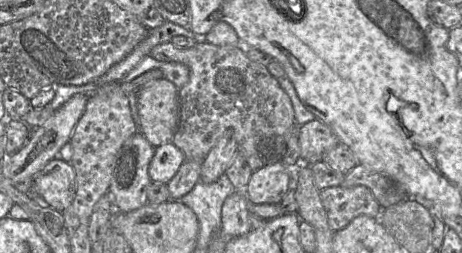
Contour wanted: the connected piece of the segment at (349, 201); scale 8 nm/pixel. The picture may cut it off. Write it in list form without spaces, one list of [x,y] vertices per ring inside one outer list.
[[[332,186],[320,191],[330,228],[336,232],[360,215],[380,218],[382,209],[366,186]]]

